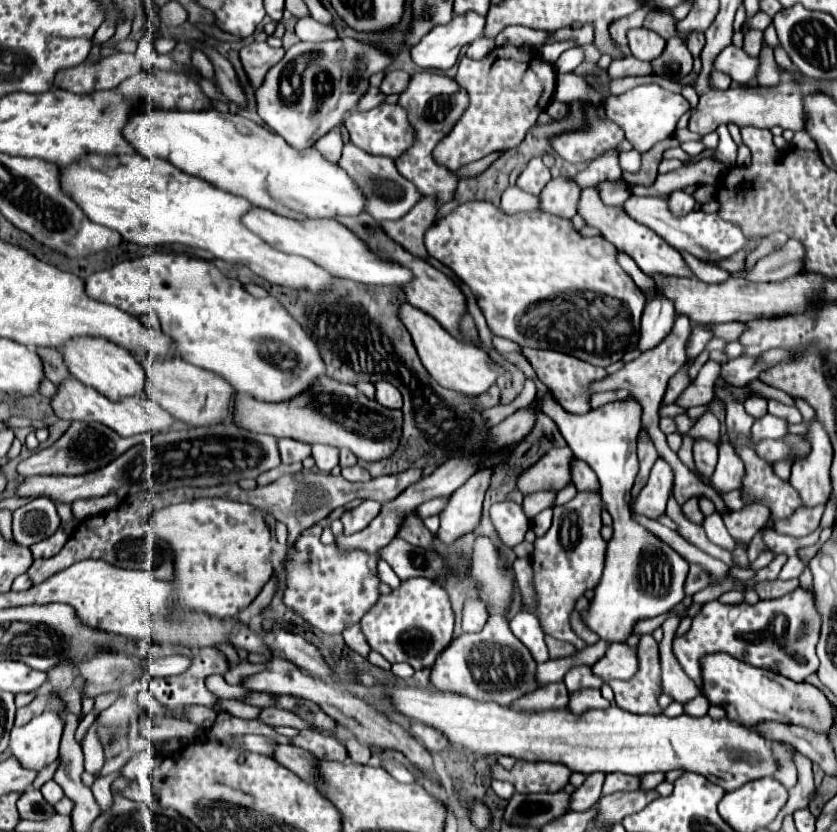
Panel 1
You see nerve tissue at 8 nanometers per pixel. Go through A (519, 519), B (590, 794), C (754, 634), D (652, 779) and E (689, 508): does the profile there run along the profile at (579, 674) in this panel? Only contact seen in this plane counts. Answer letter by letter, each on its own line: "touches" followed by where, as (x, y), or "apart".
A: apart
B: apart
C: apart
D: apart
E: apart

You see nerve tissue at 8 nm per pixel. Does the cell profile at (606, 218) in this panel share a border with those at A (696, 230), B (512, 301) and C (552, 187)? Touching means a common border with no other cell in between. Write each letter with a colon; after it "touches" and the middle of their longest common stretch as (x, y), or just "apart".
A: touches (650, 228)
B: touches (610, 242)
C: touches (578, 201)

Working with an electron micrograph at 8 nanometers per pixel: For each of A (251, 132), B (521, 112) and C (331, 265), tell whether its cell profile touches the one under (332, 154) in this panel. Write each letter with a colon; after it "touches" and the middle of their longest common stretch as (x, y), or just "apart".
A: touches (323, 155)
B: apart
C: apart

